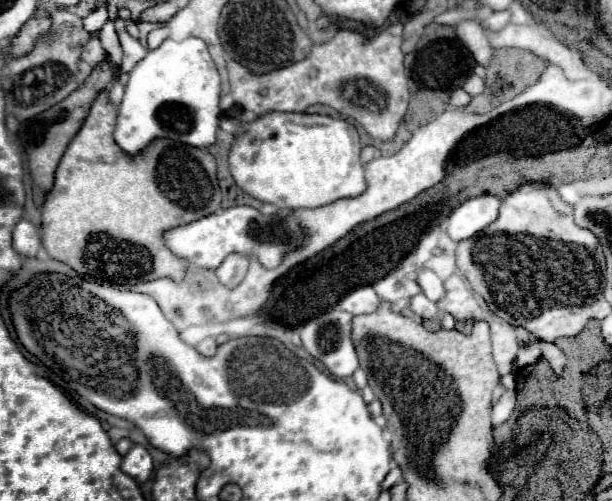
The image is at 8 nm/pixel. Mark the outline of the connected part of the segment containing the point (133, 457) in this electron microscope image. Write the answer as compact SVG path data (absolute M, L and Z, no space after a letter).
M134 445L124 457L122 457L122 471L136 479L138 483L146 483L148 477L154 471L152 457L142 445Z

